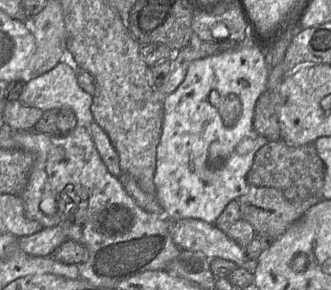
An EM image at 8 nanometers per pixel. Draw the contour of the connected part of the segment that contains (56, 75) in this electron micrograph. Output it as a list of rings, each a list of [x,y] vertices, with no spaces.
[[[71,56],[61,60],[50,71],[29,80],[24,84],[24,89],[17,101],[23,105],[37,107],[42,111],[50,109],[70,110],[76,117],[76,127],[87,127],[94,122],[92,114],[93,95],[89,95],[84,89],[80,87],[76,77],[76,69]]]

